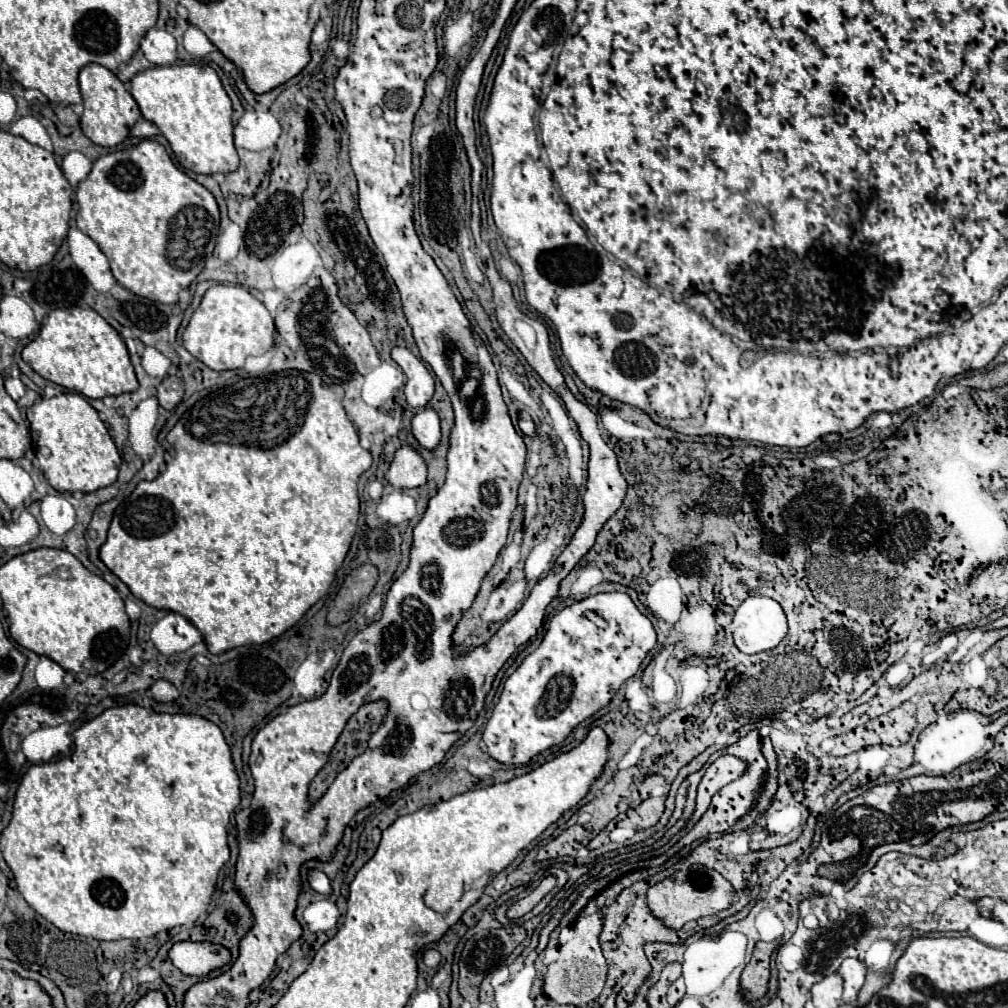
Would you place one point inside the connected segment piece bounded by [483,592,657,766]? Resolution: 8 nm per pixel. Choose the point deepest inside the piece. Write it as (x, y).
(593, 646)

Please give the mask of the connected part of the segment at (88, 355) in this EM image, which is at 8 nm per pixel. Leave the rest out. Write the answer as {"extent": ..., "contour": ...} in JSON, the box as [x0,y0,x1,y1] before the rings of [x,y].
{"extent":[23,305,137,398],"contour":[[[79,305],[57,308],[43,320],[39,334],[23,348],[23,360],[45,380],[87,398],[119,396],[137,390],[137,376],[129,352],[119,332],[107,324],[93,308]]]}

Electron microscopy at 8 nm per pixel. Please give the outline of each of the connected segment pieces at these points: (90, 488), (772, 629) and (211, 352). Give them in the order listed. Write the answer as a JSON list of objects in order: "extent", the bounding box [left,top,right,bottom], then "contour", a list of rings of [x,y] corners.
[{"extent":[29,394,121,492],"contour":[[[79,394],[41,398],[29,412],[37,468],[57,492],[95,492],[117,480],[121,456],[97,410]]]},{"extent":[733,596,787,654],"contour":[[[767,596],[747,598],[733,616],[735,646],[745,654],[775,648],[787,636],[787,618],[779,602]]]},{"extent":[183,284,275,370],"contour":[[[219,284],[205,292],[201,306],[183,332],[183,346],[211,370],[243,368],[247,356],[261,356],[271,348],[275,324],[267,308],[243,286]]]}]

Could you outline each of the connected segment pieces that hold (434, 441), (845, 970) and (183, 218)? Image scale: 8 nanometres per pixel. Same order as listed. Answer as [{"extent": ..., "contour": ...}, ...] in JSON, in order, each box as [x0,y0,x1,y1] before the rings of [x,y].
[{"extent":[411,408,441,452],"contour":[[[423,408],[417,412],[411,420],[411,432],[417,438],[419,446],[423,446],[429,452],[435,452],[441,440],[441,420],[439,412],[435,408]]]},{"extent":[837,958,865,1004],"contour":[[[847,958],[847,960],[843,960],[837,974],[843,978],[843,988],[845,988],[843,990],[843,1002],[845,1004],[857,1002],[859,990],[865,982],[865,964],[855,960],[855,958]]]},{"extent":[75,140,219,304],"contour":[[[141,140],[95,160],[91,174],[77,186],[77,202],[81,206],[75,218],[77,228],[91,236],[109,258],[115,280],[153,302],[175,304],[179,300],[179,292],[187,290],[203,270],[219,232],[219,206],[213,194],[179,170],[157,140]]]}]

